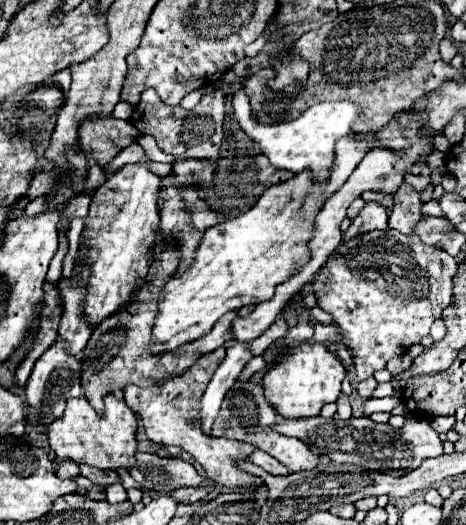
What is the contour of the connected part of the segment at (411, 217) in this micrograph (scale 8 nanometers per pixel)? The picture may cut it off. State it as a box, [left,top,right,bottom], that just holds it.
[389,183,423,235]

